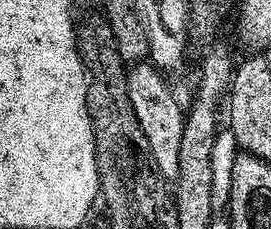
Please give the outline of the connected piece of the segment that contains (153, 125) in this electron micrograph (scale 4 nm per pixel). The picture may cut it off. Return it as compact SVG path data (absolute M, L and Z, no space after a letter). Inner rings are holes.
M147 60L132 65L127 71L129 100L133 104L133 112L137 112L137 124L141 124L145 140L149 140L149 152L163 177L174 180L179 175L181 164L181 128L185 110L182 105L179 107L178 100L171 95L166 81L168 82L168 79Z

